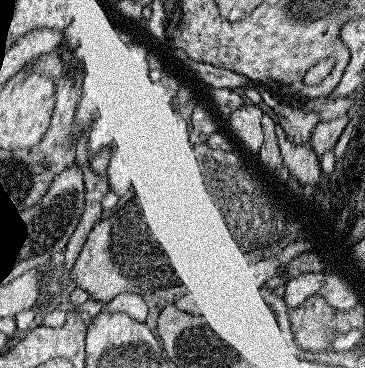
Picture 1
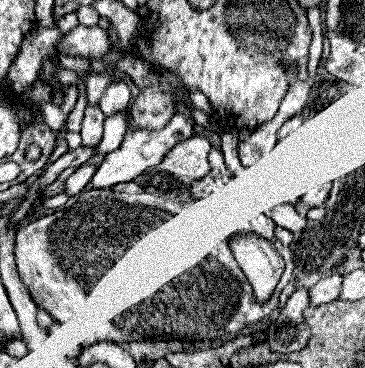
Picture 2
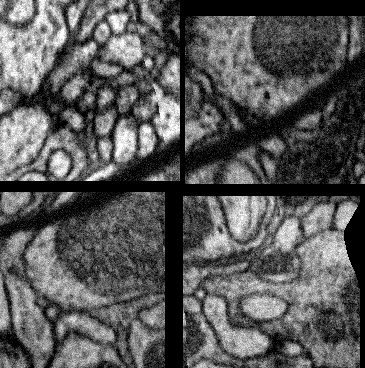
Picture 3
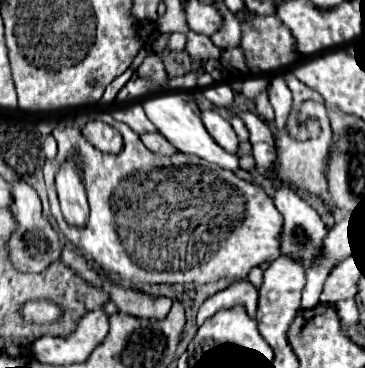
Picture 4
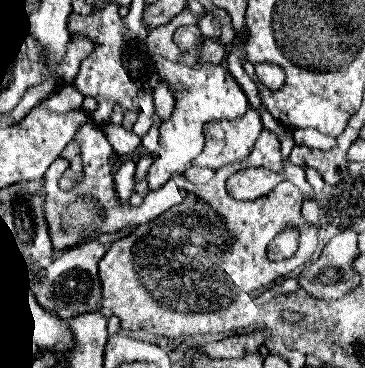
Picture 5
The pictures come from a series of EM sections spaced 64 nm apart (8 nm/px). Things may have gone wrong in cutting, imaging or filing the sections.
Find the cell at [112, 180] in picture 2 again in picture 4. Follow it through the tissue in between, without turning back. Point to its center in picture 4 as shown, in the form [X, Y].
[169, 105]

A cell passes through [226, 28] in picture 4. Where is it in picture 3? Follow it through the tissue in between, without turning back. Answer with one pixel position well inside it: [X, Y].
[99, 69]

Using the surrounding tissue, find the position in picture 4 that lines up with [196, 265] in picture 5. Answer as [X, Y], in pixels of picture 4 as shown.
[170, 213]

